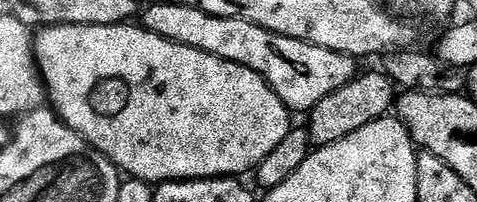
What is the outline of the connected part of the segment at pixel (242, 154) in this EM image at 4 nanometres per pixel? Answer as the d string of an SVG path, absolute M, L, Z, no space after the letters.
M139 24L122 26L44 26L34 35L35 62L46 86L46 97L54 113L59 115L73 132L77 132L99 154L104 154L124 175L139 178L143 182L162 184L165 182L192 182L194 178L233 178L250 175L255 167L285 140L285 136L293 129L292 111L276 96L265 79L257 72L245 68L236 62L213 56L209 52L201 52L197 48L182 46L176 42L165 40L161 36L153 36L153 32L144 30Z

